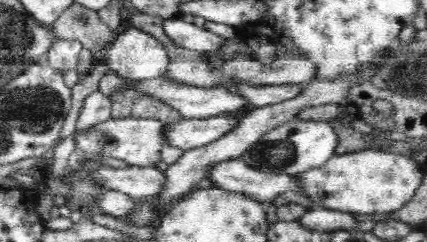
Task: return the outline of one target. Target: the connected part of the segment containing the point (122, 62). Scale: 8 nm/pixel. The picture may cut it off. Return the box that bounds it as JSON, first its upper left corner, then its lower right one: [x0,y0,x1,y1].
[103,27,170,81]

